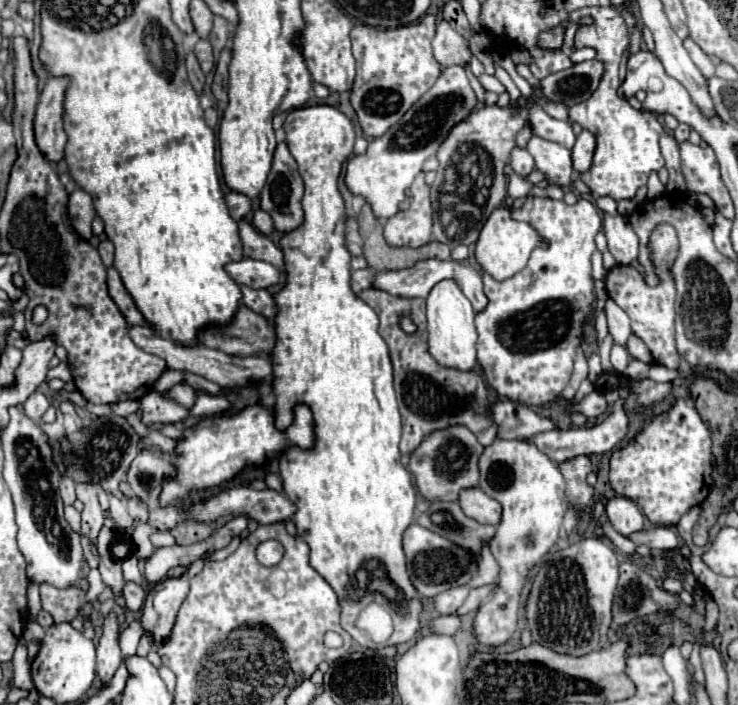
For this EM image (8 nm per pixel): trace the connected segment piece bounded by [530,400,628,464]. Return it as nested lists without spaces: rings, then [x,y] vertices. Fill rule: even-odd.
[[[618,400],[610,412],[610,416],[592,428],[574,428],[574,430],[552,430],[542,432],[534,438],[530,438],[542,452],[546,452],[552,460],[558,464],[572,460],[574,456],[592,456],[592,454],[604,454],[620,444],[620,440],[628,434],[628,416],[624,414],[624,400]]]

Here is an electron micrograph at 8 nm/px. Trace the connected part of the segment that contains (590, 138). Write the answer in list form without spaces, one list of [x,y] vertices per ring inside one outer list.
[[[582,130],[582,134],[576,138],[576,144],[572,148],[572,164],[576,172],[586,172],[592,166],[592,156],[596,148],[596,138],[592,132]]]

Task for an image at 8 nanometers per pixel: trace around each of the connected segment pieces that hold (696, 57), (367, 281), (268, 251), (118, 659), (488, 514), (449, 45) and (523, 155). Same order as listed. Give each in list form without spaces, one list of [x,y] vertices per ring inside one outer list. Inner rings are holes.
[[[690,46],[688,52],[704,76],[714,76],[714,62],[710,56],[706,56],[698,46]]]
[[[364,268],[364,270],[352,272],[352,290],[358,294],[358,292],[370,288],[372,282],[374,282],[374,276],[376,276],[376,272],[372,268]]]
[[[244,220],[238,222],[238,232],[240,232],[244,256],[270,262],[276,268],[284,270],[284,254],[270,238],[266,238],[262,232],[258,232],[252,224],[248,224]]]
[[[112,612],[104,620],[104,634],[100,638],[100,644],[96,648],[96,674],[102,680],[102,688],[110,684],[112,676],[116,674],[118,666],[122,664],[122,654],[118,646],[118,620]]]
[[[480,488],[464,490],[460,494],[458,504],[466,516],[470,516],[482,524],[498,526],[498,520],[502,518],[502,506],[494,498],[486,496]]]
[[[438,20],[436,24],[436,36],[432,40],[432,48],[434,58],[440,62],[442,68],[452,64],[464,66],[470,60],[468,42],[458,32],[454,32],[454,28],[446,20]]]
[[[514,148],[512,150],[512,156],[510,156],[510,168],[518,176],[528,176],[534,170],[534,158],[528,154],[528,150]]]

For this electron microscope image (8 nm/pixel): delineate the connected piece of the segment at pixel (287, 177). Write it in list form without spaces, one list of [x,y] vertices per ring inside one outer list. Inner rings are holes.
[[[278,142],[276,150],[274,150],[272,170],[268,174],[264,190],[260,194],[260,208],[266,210],[266,212],[270,212],[272,220],[274,220],[274,228],[278,232],[286,234],[286,232],[292,232],[294,228],[298,228],[302,224],[302,220],[304,220],[304,212],[302,212],[302,206],[300,206],[302,194],[304,194],[304,184],[302,184],[302,178],[298,174],[296,160],[292,158],[286,142]]]

